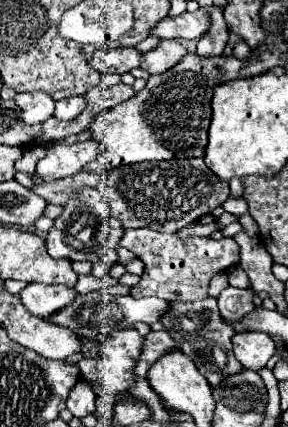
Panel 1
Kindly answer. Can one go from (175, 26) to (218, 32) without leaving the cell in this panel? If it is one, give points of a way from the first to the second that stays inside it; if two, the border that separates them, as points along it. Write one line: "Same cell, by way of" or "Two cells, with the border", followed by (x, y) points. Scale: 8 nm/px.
Two cells, with the border (200, 39), (206, 34), (206, 31), (208, 31), (209, 29), (210, 20), (206, 9)

